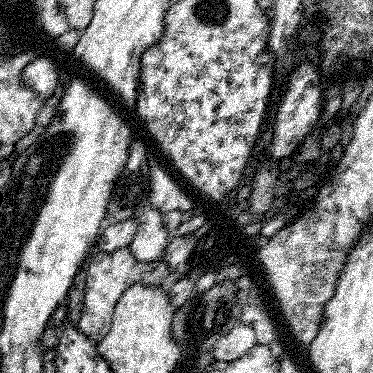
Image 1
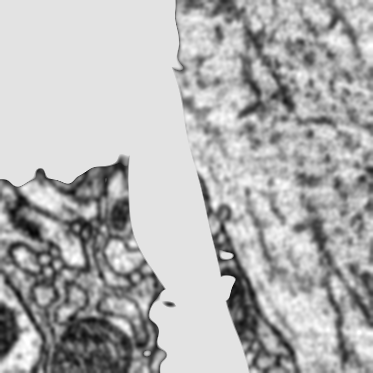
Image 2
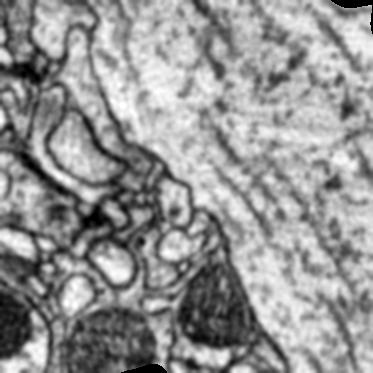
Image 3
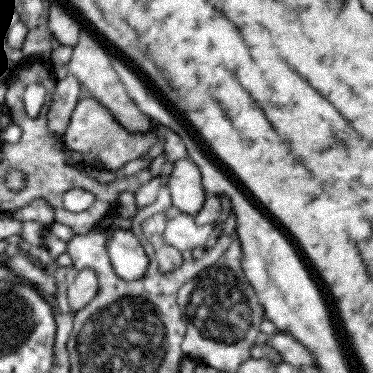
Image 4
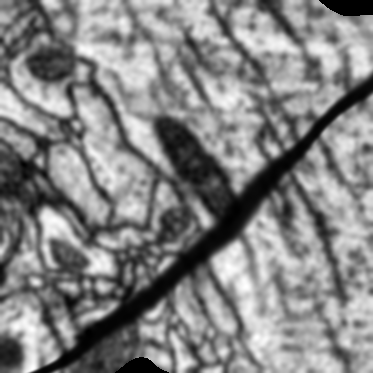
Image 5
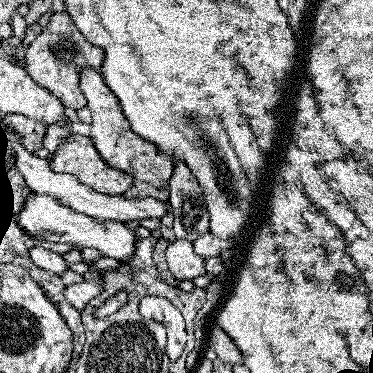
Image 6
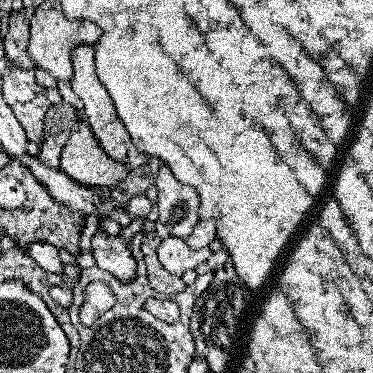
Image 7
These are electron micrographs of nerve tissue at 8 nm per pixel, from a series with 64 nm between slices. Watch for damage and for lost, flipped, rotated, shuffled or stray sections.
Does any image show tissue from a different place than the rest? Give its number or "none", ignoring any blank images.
1

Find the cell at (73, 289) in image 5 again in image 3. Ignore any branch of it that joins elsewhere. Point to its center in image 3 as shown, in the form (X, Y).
(22, 244)

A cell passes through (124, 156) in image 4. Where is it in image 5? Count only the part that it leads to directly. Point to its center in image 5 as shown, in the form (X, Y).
(69, 172)

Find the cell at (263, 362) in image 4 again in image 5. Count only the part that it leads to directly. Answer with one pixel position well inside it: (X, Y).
(184, 357)

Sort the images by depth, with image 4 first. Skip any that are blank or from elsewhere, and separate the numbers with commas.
4, 3, 7, 2, 6, 5

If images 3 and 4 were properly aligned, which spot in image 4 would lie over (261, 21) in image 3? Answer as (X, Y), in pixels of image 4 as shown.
(250, 30)

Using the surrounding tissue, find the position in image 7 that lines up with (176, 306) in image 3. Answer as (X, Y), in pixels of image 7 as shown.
(191, 315)

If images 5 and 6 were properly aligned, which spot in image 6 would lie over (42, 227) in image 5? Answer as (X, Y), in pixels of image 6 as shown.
(20, 205)

